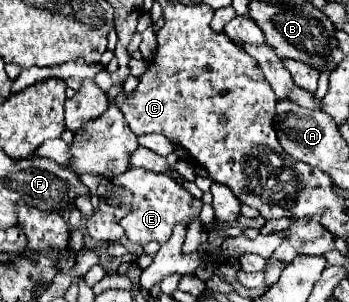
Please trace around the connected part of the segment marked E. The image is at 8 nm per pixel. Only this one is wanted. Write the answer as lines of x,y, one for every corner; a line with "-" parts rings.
131,167
123,175
113,177
111,183
115,187
123,187
123,189
131,191
131,195
133,195
129,213
119,221
121,227
125,229
127,239
133,241
133,243
147,245
151,241
157,241
159,245
163,245
173,235
173,227
177,223
181,223
181,221
191,223
191,221
199,219
203,201
195,199
189,191
185,191
179,183
175,183
171,177
167,177
163,173
155,173
155,171

